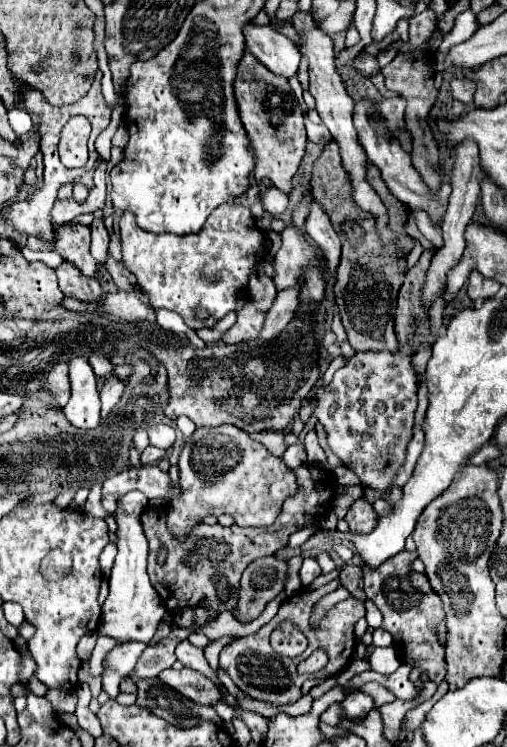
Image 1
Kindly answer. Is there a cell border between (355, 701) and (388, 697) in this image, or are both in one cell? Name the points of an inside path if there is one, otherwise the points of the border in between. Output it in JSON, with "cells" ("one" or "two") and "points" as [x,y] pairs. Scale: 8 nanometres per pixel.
{"cells":"two","points":[[355,690],[360,690],[361,692],[366,692],[367,694],[370,694],[375,700],[375,708]]}

